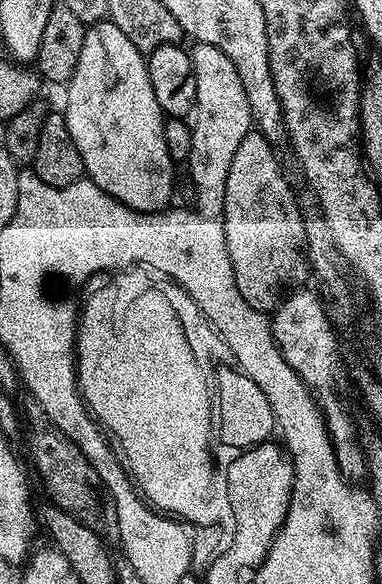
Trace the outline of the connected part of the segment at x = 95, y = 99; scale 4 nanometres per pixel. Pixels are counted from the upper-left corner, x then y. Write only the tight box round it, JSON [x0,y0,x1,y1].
[65,19,177,213]

